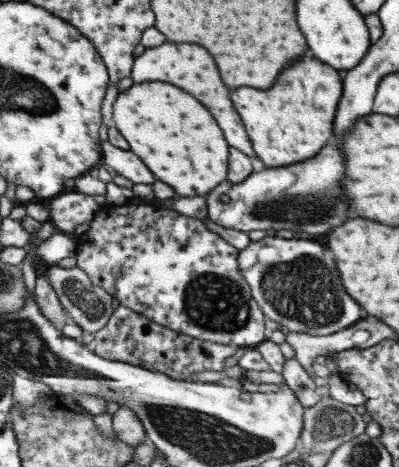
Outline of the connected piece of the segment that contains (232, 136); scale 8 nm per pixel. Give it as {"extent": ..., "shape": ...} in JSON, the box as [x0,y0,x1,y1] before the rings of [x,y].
{"extent":[131,43,255,157],"shape":[[[163,43],[159,47],[153,49],[145,49],[139,57],[134,56],[133,69],[131,69],[131,79],[133,83],[143,83],[143,81],[163,81],[163,83],[173,83],[175,87],[187,91],[191,97],[199,99],[199,103],[203,103],[203,107],[207,107],[207,111],[211,111],[211,117],[217,121],[219,129],[223,131],[223,137],[227,141],[229,147],[239,149],[241,153],[245,153],[247,157],[255,157],[249,139],[243,131],[241,119],[235,113],[235,109],[231,107],[229,101],[229,91],[225,89],[225,85],[219,81],[215,63],[211,59],[211,55],[199,47],[199,45],[191,45],[191,43]]]}

